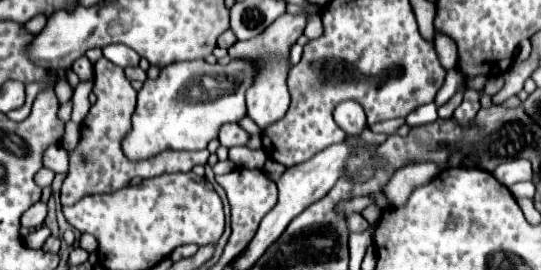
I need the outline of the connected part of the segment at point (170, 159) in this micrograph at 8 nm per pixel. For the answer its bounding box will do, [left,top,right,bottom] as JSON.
[62,59,210,205]

